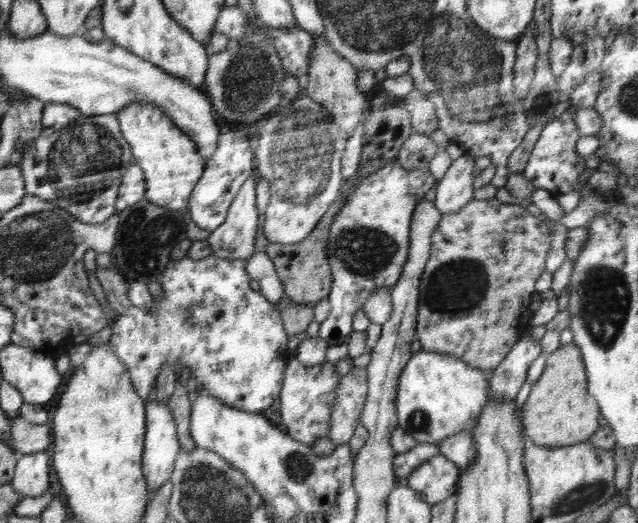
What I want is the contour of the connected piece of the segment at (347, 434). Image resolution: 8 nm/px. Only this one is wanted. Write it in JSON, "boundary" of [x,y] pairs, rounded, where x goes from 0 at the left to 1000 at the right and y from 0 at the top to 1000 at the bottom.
{"boundary":[[[574,702],[556,704],[534,719],[528,734],[525,772],[516,792],[516,830],[513,836],[527,853],[545,849],[556,816],[563,813],[563,797],[575,763]]]}

